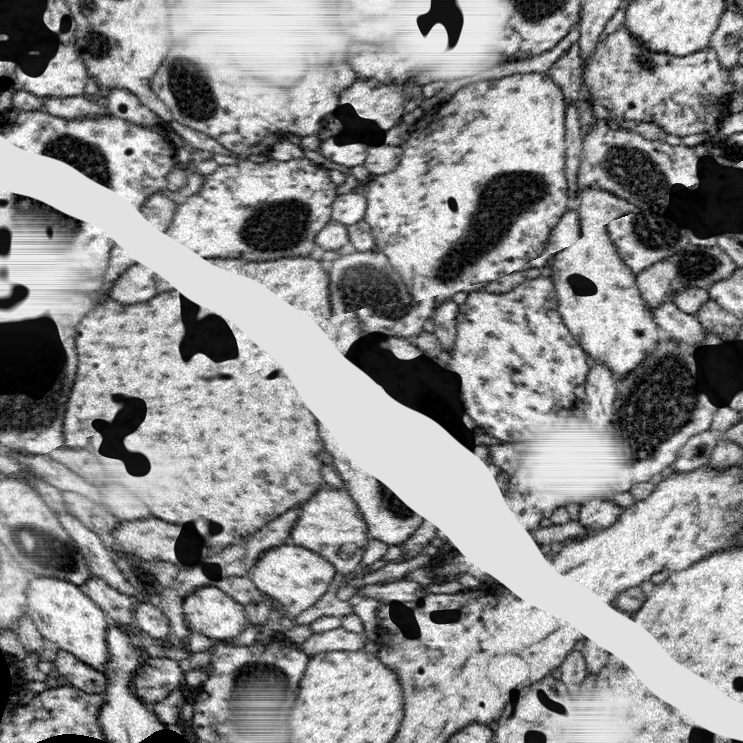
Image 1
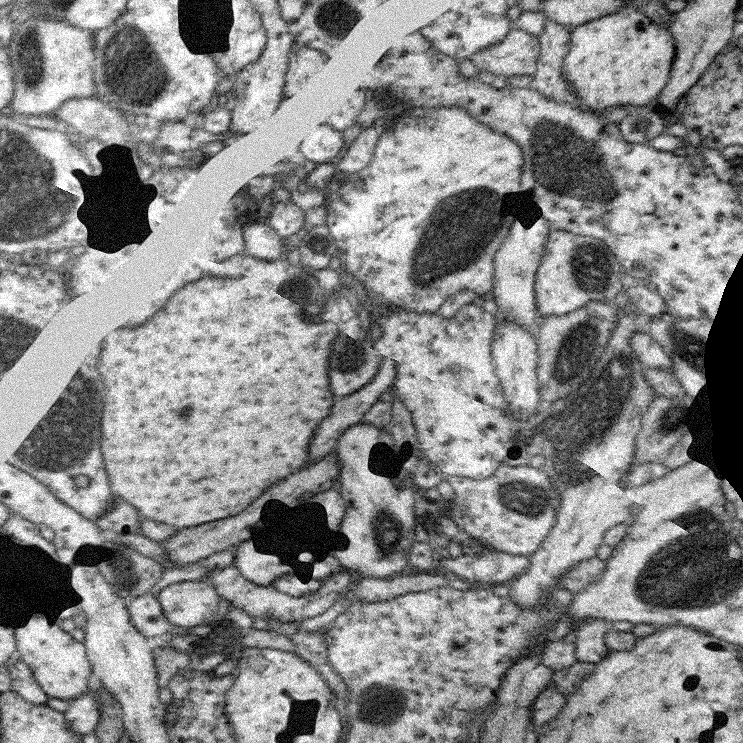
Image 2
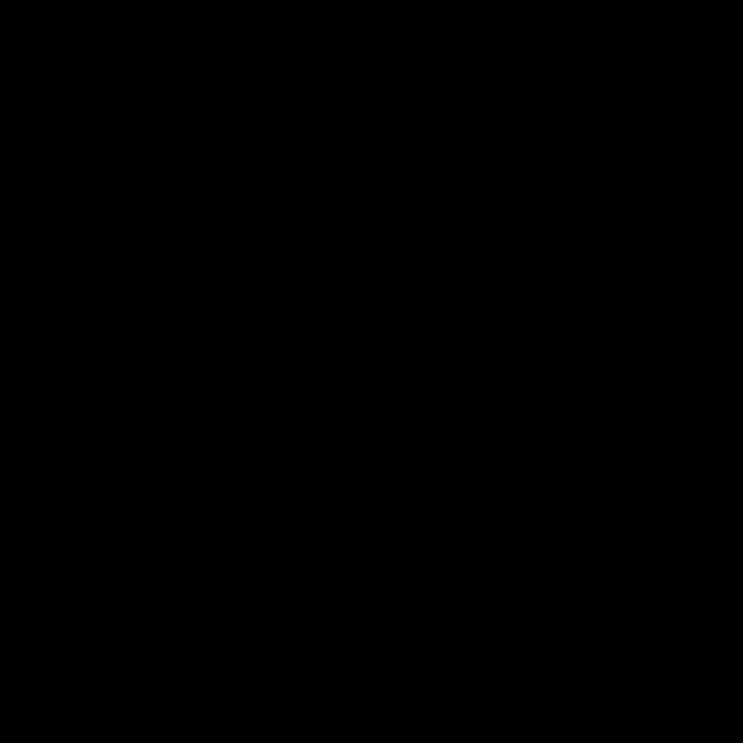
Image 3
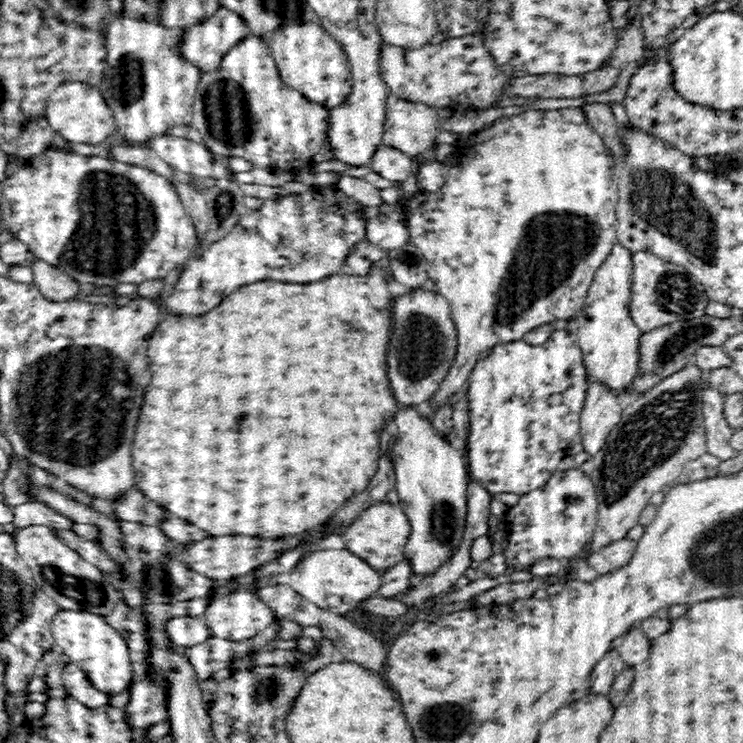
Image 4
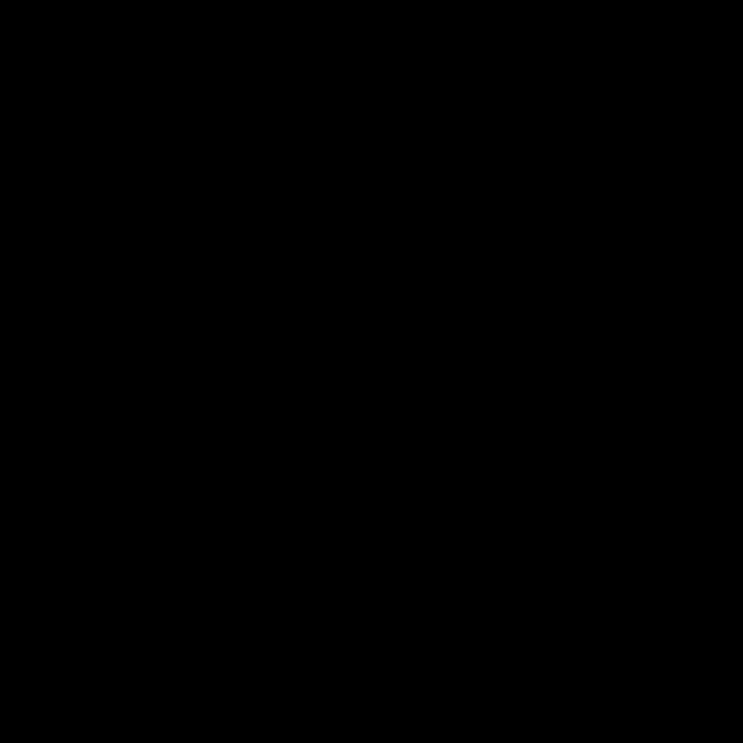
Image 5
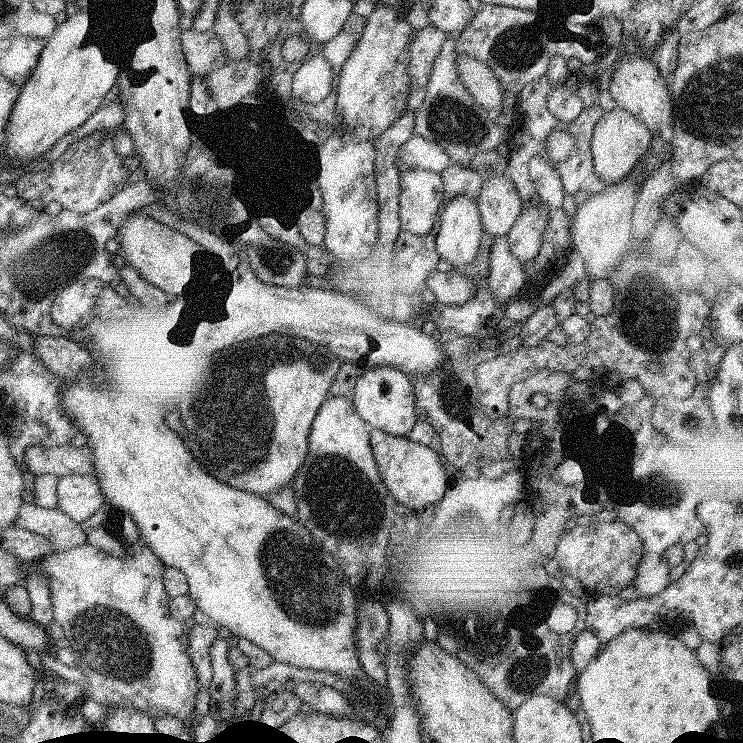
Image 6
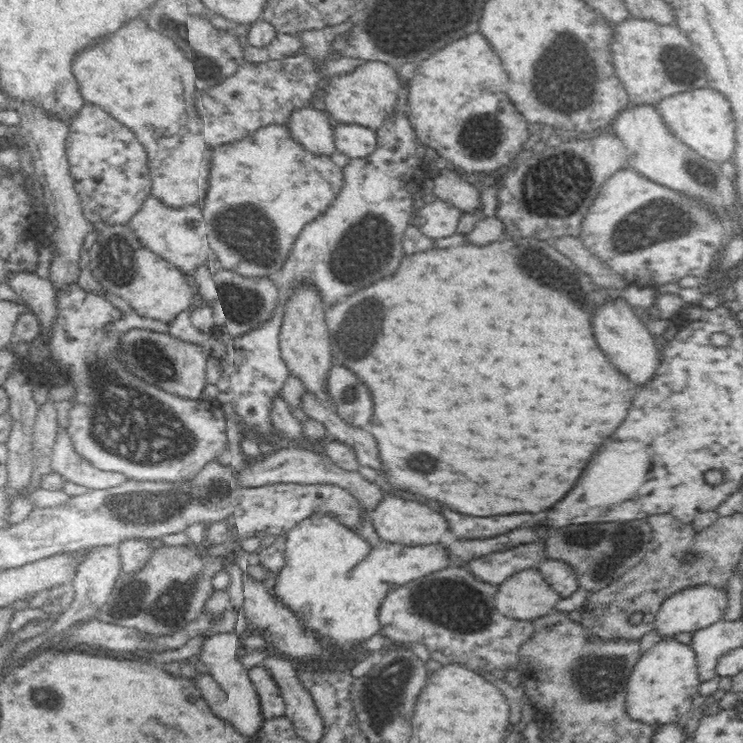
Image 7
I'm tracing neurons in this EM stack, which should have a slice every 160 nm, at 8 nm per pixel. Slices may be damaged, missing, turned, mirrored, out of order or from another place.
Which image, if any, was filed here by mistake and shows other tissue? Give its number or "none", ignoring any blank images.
6

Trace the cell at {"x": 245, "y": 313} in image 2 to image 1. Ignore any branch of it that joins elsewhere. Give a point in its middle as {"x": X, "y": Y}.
{"x": 203, "y": 413}

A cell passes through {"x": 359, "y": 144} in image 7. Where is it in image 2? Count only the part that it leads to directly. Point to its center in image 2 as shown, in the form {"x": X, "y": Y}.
{"x": 320, "y": 143}

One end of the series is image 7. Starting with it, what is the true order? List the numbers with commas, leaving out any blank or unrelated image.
7, 2, 4, 1

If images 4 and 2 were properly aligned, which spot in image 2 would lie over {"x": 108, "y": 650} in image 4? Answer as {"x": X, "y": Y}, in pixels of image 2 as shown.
{"x": 63, "y": 648}

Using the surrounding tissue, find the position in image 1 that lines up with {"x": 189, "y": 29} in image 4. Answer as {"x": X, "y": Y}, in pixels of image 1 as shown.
{"x": 153, "y": 0}

